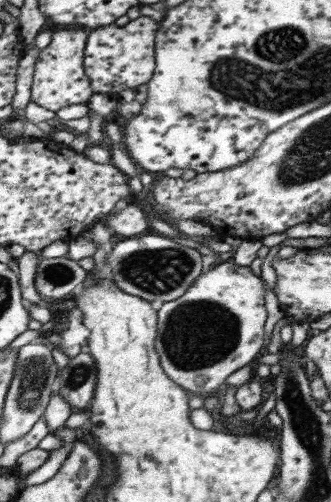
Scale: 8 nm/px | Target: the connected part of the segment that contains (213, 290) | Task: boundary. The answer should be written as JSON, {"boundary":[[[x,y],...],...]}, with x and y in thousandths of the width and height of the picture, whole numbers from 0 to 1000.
{"boundary":[[[695,518],[656,520],[634,538],[607,548],[595,550],[583,564],[559,578],[559,584],[526,596],[523,600],[502,600],[489,604],[483,614],[471,620],[471,669],[465,679],[468,699],[474,701],[486,735],[505,747],[514,759],[523,759],[532,767],[541,767],[553,777],[571,785],[595,787],[631,787],[650,783],[662,767],[680,763],[680,755],[698,747],[716,735],[728,735],[734,727],[749,727],[764,715],[782,707],[789,691],[795,687],[795,647],[801,643],[801,612],[795,612],[795,590],[798,590],[798,568],[785,552],[767,548],[746,532],[728,532],[728,528],[710,528]]]}

